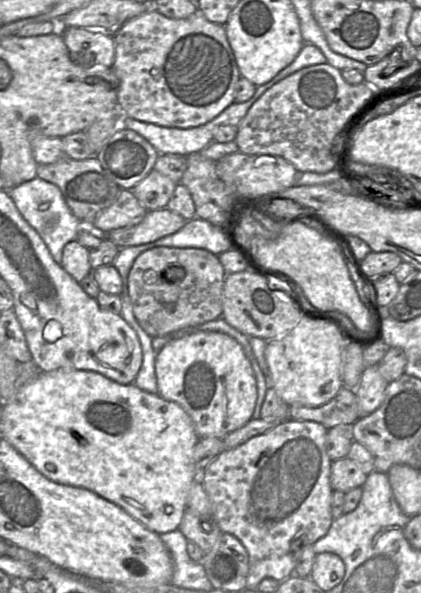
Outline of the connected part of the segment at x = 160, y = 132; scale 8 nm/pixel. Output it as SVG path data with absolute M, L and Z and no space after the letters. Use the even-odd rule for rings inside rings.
M123 116L120 128L135 131L145 138L159 154L179 154L187 156L194 152L200 152L213 142L212 129L203 129L211 121L192 129L180 129L164 127L153 123L139 121Z

